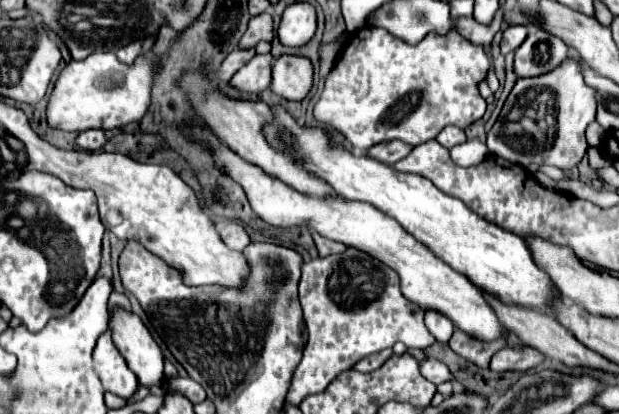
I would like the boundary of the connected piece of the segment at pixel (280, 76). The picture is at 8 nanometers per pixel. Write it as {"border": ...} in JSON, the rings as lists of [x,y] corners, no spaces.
{"border":[[[281,55],[273,65],[273,79],[269,89],[289,101],[301,101],[313,83],[313,65],[307,57]]]}

